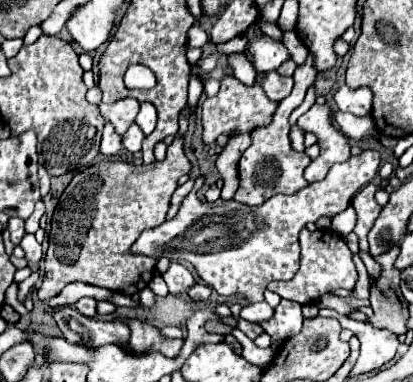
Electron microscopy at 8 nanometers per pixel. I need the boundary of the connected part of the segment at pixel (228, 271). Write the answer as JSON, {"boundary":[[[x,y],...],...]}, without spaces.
{"boundary":[[[363,151],[357,157],[349,157],[347,161],[333,165],[327,173],[327,177],[323,181],[317,181],[313,185],[307,185],[305,189],[297,191],[295,195],[273,195],[271,199],[267,199],[263,205],[259,207],[249,207],[237,201],[215,201],[215,203],[207,203],[207,201],[199,201],[195,197],[195,191],[191,191],[179,213],[171,219],[165,221],[163,225],[155,227],[155,229],[147,229],[141,233],[141,237],[133,243],[133,253],[143,253],[149,257],[167,257],[171,261],[189,261],[195,271],[199,273],[199,277],[211,287],[215,289],[219,295],[243,295],[247,301],[255,303],[255,301],[263,301],[263,291],[267,289],[267,285],[271,281],[289,281],[299,265],[299,231],[309,223],[309,221],[317,221],[323,215],[337,215],[341,211],[347,209],[351,195],[355,195],[357,191],[361,191],[361,187],[365,187],[379,171],[379,153],[377,151]]]}

